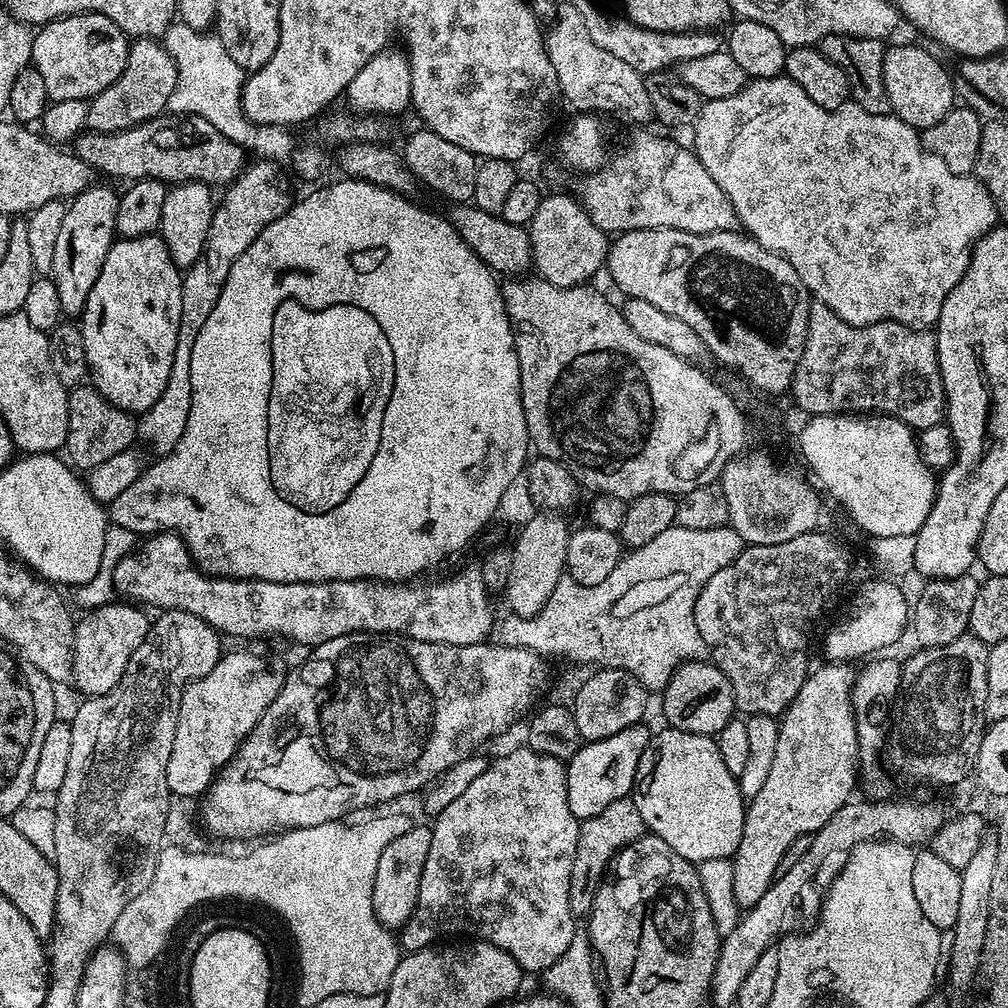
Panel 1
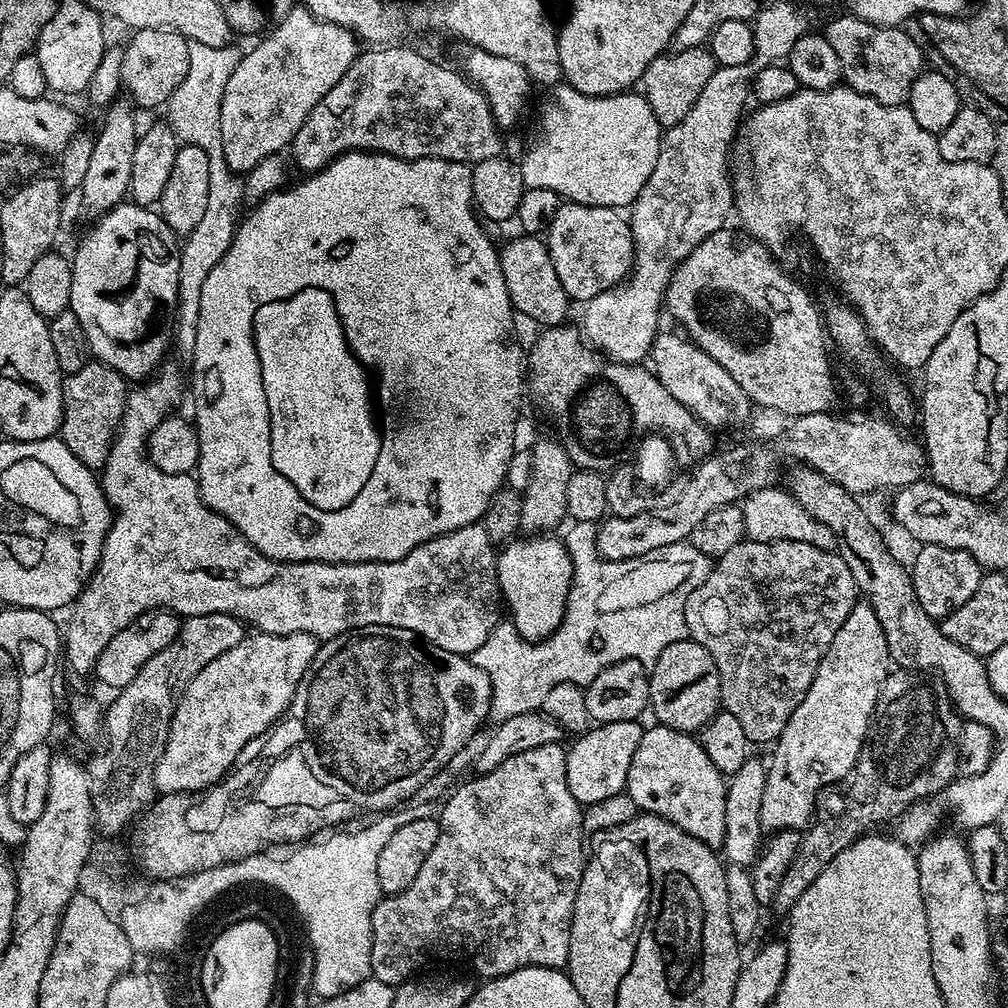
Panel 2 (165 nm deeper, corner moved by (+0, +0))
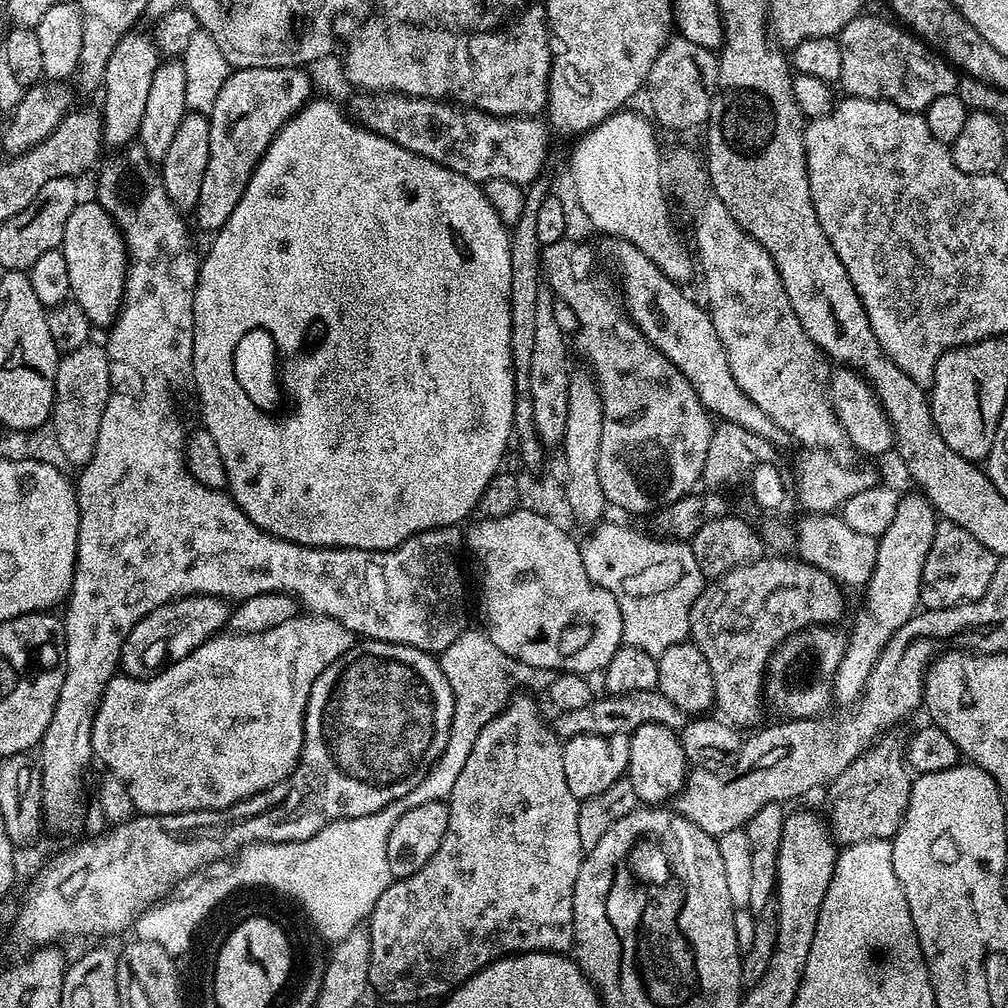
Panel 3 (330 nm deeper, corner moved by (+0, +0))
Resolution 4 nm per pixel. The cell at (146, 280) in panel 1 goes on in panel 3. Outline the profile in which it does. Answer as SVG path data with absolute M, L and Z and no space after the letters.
M99 202L84 203L77 203L70 218L66 218L62 245L66 254L66 270L70 273L71 299L86 310L93 326L108 326L120 315L128 283L130 255L125 236L112 215Z

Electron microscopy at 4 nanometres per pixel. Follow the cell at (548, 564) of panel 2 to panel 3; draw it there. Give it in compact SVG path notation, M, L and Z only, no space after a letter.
M521 508L516 509L510 515L504 515L500 519L484 518L481 521L467 531L466 542L469 549L471 550L472 548L473 552L478 554L482 570L482 606L486 620L486 625L484 626L491 641L508 657L512 657L524 665L546 669L551 672L565 671L587 676L594 675L594 672L596 674L601 673L623 643L624 627L621 620L621 608L617 604L617 599L606 588L593 584L589 575L586 574L579 541L577 540L576 542L571 533L560 530L560 528L557 528L549 520L534 511Z

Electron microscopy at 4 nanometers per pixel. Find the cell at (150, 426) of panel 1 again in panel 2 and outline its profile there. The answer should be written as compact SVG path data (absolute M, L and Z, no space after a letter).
M189 43L190 67L186 69L186 78L182 78L178 90L174 90L174 94L168 99L166 105L166 111L168 111L166 122L172 128L172 133L176 135L177 141L180 144L198 146L198 150L202 150L206 154L206 158L210 158L210 191L208 197L206 197L206 211L203 212L202 219L198 221L198 226L194 226L194 230L188 233L180 249L180 265L178 266L178 309L180 308L180 317L176 320L174 348L175 351L177 348L184 355L184 358L191 357L198 334L198 310L202 302L202 285L206 283L210 270L214 270L214 266L218 266L218 262L222 262L226 250L230 250L232 240L236 237L238 219L242 214L240 203L243 202L244 198L246 199L244 180L230 170L230 166L224 157L222 126L220 125L222 94L226 94L226 82L230 82L230 74L234 74L241 57L241 53L235 52L234 48L232 46L219 48L218 46Z

